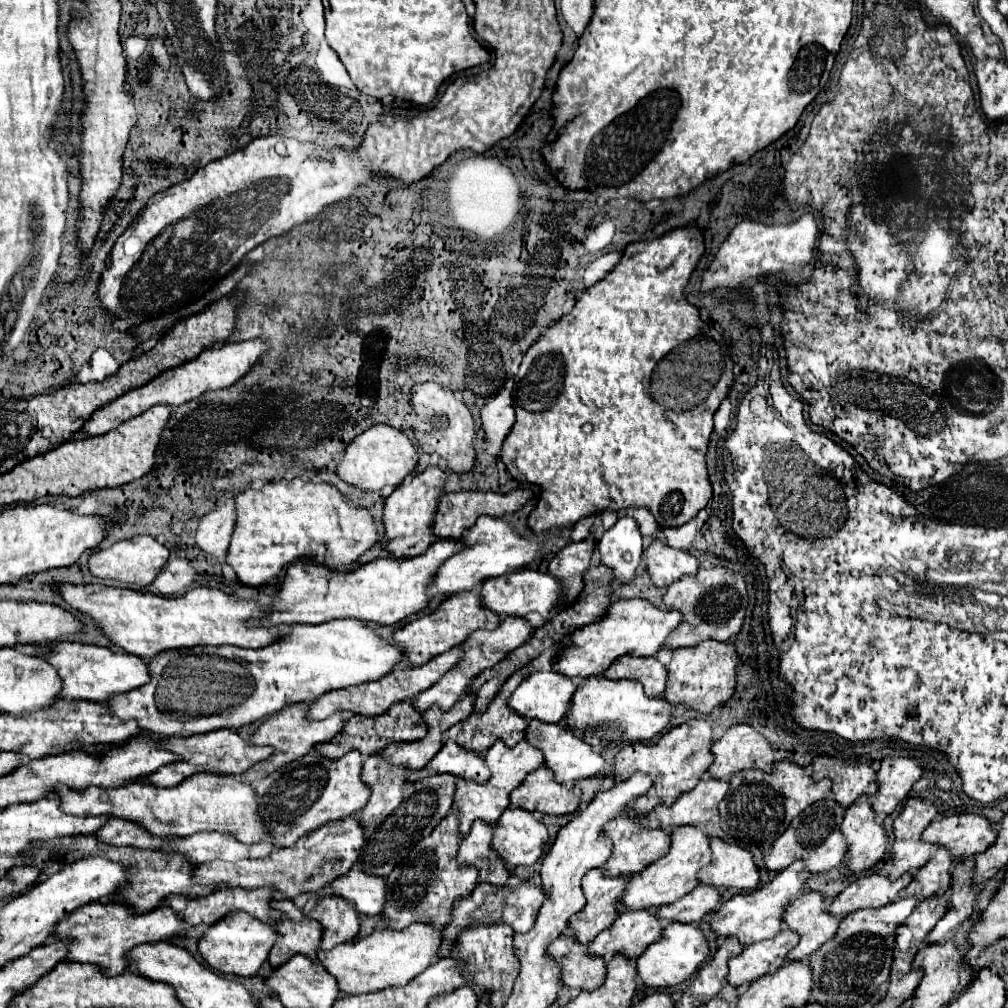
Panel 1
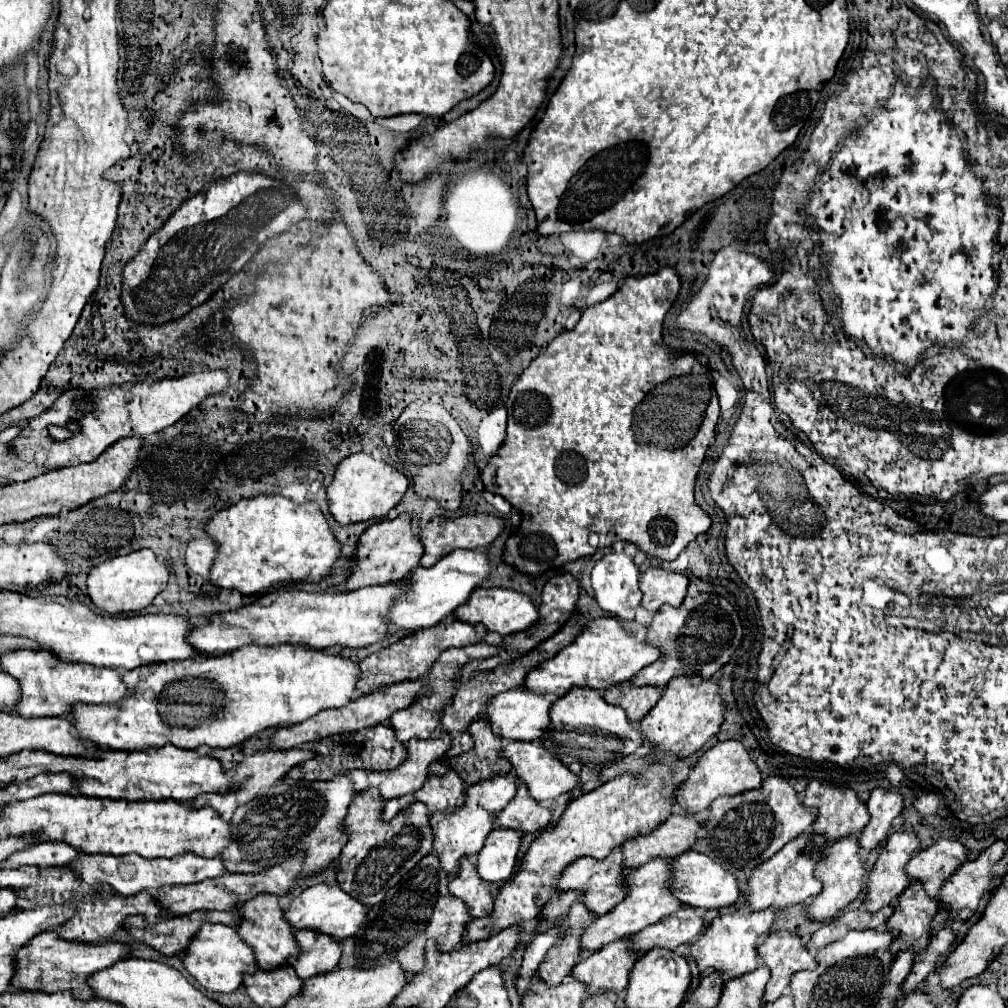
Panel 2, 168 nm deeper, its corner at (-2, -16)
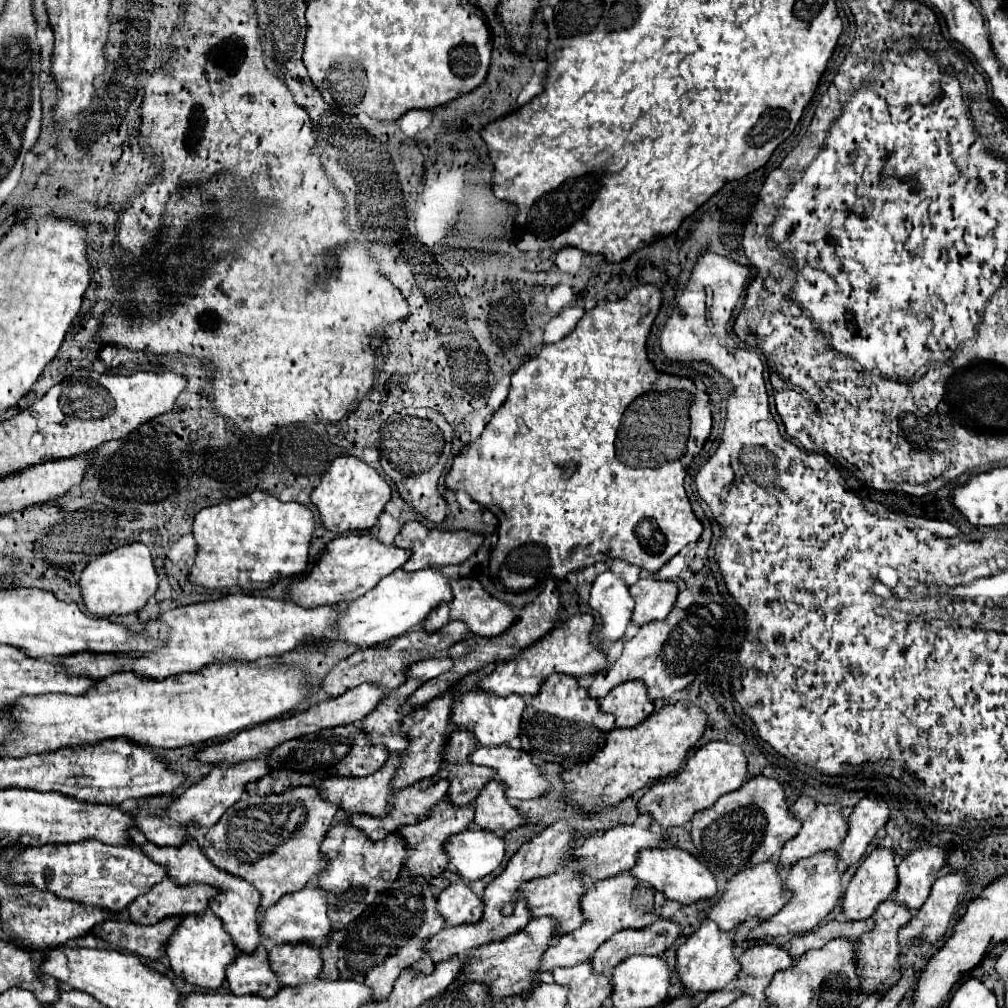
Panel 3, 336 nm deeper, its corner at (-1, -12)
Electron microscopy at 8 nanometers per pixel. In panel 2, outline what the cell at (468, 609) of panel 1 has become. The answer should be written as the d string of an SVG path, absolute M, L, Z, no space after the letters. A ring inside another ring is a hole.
M442 620L440 624L436 624L432 628L408 634L402 640L390 644L388 648L382 648L380 652L374 652L374 654L370 654L358 662L360 664L360 680L356 682L356 690L360 694L368 694L380 686L388 686L394 682L420 680L428 672L432 662L436 662L436 658L444 650L462 648L468 644L478 644L484 636L486 636L486 628L482 624L466 624L460 620L450 620L450 622Z

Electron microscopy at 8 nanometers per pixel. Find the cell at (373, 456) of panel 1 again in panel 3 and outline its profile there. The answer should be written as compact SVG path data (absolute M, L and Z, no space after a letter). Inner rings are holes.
M353 456L335 458L331 468L325 472L321 484L311 492L311 500L319 508L325 528L335 532L337 536L347 530L371 528L377 522L389 498L391 486L387 484L387 480L381 478L375 468Z

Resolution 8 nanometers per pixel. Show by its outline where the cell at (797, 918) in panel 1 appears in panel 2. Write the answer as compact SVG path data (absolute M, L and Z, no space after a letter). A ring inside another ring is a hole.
M790 932L768 934L768 938L758 946L758 956L762 958L762 964L770 968L770 980L764 988L762 1004L780 998L788 990L794 972L816 968L816 960L804 948L800 936Z

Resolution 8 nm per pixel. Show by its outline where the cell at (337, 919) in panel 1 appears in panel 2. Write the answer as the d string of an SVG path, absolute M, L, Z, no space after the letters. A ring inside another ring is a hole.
M316 934L316 940L310 946L306 946L304 942L298 942L298 946L300 946L300 954L292 956L288 964L292 964L292 968L302 980L316 974L332 972L338 966L342 946L330 936Z

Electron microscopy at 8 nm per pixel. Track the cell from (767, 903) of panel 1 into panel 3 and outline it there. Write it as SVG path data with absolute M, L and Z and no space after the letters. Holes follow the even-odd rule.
M709 918L703 920L699 930L691 934L685 944L677 948L677 970L683 986L687 988L689 994L695 992L713 992L713 990L723 990L727 988L729 982L733 982L739 976L739 960L735 958L735 930L721 930L715 922Z

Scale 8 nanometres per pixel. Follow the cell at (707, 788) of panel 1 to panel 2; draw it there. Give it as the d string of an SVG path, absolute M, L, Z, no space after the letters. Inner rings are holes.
M702 814L668 816L658 828L620 844L624 868L638 868L654 858L676 858L696 842L696 830L702 828Z

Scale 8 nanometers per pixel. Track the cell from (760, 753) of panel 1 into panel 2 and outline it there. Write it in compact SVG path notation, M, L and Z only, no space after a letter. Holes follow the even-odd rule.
M726 740L726 742L718 742L716 746L708 748L700 760L692 766L688 778L680 784L680 790L676 792L676 802L688 812L688 814L696 814L702 812L710 806L712 800L716 800L718 796L734 796L752 788L760 788L762 784L762 774L758 770L758 766L752 762L750 754L746 752L746 748L742 746L742 742L738 740Z

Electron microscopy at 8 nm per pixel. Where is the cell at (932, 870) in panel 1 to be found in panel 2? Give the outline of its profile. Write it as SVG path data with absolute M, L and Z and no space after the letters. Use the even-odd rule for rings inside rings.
M920 882L910 884L898 898L894 906L894 914L888 918L886 928L898 930L898 938L890 944L890 952L898 954L904 950L912 950L916 954L922 952L920 942L928 934L930 922L938 912L938 902L928 898Z

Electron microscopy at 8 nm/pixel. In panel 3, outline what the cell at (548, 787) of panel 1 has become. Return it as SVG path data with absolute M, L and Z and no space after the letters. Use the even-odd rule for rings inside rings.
M491 780L475 798L475 824L493 832L509 832L527 822L527 816L511 806L505 796L505 784L501 780Z

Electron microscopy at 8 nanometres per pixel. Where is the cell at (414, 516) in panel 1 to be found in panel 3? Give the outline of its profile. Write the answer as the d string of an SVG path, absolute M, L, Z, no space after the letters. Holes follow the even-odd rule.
M341 534L327 544L325 554L317 560L309 576L291 586L289 598L305 608L353 602L371 588L375 588L381 578L401 568L409 560L409 556L411 552L395 548L395 544L383 544L369 534Z

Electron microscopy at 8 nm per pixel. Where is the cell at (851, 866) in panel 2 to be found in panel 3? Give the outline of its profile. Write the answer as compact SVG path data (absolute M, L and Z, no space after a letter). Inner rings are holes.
M817 852L811 858L799 860L789 876L787 876L787 888L793 892L793 898L785 904L781 912L771 916L769 920L755 926L749 934L749 938L767 938L767 936L783 936L783 934L799 934L813 930L843 898L843 886L841 886L841 872L839 872L839 856L837 852Z

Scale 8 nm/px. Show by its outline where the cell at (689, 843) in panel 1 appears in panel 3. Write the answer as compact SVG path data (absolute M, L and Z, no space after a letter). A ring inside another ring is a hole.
M621 872L613 878L599 880L587 888L583 894L583 914L587 922L577 928L575 932L563 934L555 940L553 948L549 948L543 956L543 968L553 970L557 966L575 966L591 958L591 954L605 942L609 940L615 932L621 932L625 928L643 928L647 924L653 924L661 916L661 908L665 904L665 896L661 892L653 894L653 906L651 904L641 904L641 880L635 880L631 872Z

